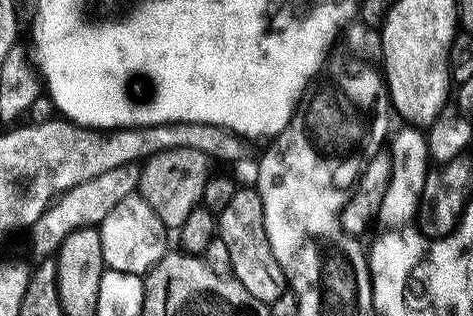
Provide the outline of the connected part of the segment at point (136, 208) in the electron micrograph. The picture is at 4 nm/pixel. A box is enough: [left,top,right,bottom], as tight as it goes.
[96,195,168,275]

